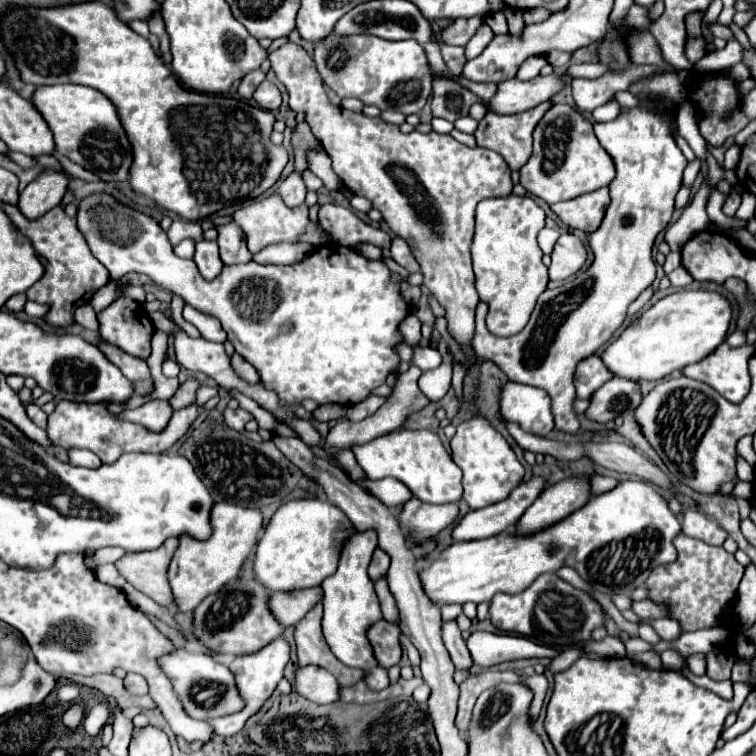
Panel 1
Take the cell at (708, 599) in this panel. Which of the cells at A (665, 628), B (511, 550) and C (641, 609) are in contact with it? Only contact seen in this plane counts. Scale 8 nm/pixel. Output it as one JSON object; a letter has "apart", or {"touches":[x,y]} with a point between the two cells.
{"A":{"touches":[678,622]},"B":{"touches":[668,563]},"C":{"touches":[661,603]}}

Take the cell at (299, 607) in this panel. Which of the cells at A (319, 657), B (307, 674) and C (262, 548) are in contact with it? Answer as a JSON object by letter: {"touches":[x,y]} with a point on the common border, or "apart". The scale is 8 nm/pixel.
{"A":{"touches":[308,611]},"B":"apart","C":{"touches":[295,590]}}

